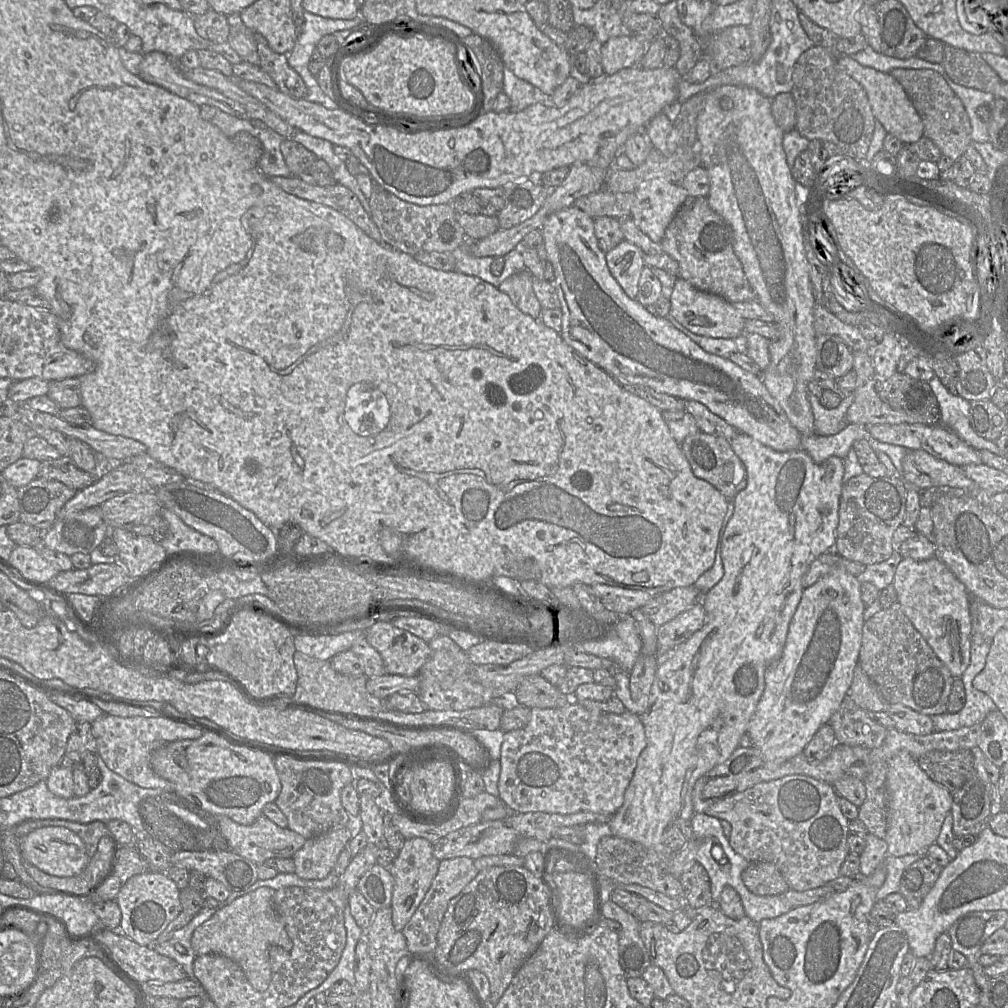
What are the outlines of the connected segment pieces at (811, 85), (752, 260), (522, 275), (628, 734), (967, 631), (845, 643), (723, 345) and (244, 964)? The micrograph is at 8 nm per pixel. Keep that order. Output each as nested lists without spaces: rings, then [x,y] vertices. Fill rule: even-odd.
[[[812,46],[794,64],[791,93],[796,104],[796,129],[808,140],[826,140],[847,150],[848,155],[863,159],[873,132],[873,116],[863,87],[838,64],[837,52]]]
[[[722,85],[706,94],[704,107],[697,118],[696,131],[701,144],[701,166],[704,167],[710,178],[710,191],[707,195],[709,206],[719,214],[731,227],[733,233],[733,249],[740,260],[744,274],[756,293],[756,299],[774,316],[774,321],[779,327],[780,335],[776,340],[771,340],[769,346],[770,363],[760,377],[771,394],[780,404],[790,423],[803,435],[815,434],[814,416],[808,398],[808,385],[816,370],[816,333],[814,329],[814,306],[815,300],[811,292],[809,276],[809,264],[804,249],[804,225],[801,215],[798,195],[795,191],[796,182],[793,179],[791,168],[787,164],[786,155],[782,147],[784,131],[776,124],[771,112],[772,99],[767,98],[753,88],[737,85]]]
[[[524,269],[508,277],[497,289],[506,294],[521,312],[534,319],[539,319],[542,306],[533,290],[533,279],[533,275],[527,269]]]
[[[575,701],[562,708],[531,708],[529,723],[522,729],[505,732],[500,755],[500,776],[498,782],[499,798],[512,811],[519,813],[546,812],[556,814],[573,814],[590,811],[614,815],[624,803],[624,794],[636,769],[637,761],[647,746],[645,728],[640,715],[625,711],[623,714],[589,711]]]
[[[935,556],[924,561],[903,558],[897,566],[892,584],[897,593],[897,602],[913,626],[921,633],[953,677],[961,678],[969,666],[971,658],[972,623],[969,602],[972,596],[965,585]]]
[[[836,568],[803,590],[782,655],[765,671],[765,688],[747,726],[746,735],[767,761],[782,763],[802,753],[849,693],[865,623],[860,587],[856,576]]]
[[[670,313],[666,319],[679,331],[692,339],[703,350],[710,354],[729,358],[732,353],[746,353],[747,335],[742,333],[736,338],[711,338],[695,334],[681,325]]]
[[[260,887],[236,898],[198,926],[191,937],[191,946],[196,955],[221,954],[233,960],[259,992],[265,991],[271,982],[269,948],[273,945],[286,951],[293,948],[293,942],[273,907],[274,893],[272,888]]]

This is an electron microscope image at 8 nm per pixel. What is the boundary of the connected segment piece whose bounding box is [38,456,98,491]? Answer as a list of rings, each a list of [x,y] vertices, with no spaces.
[[[62,456],[56,460],[41,461],[38,477],[60,481],[79,491],[95,483],[98,475],[79,469],[70,456]]]

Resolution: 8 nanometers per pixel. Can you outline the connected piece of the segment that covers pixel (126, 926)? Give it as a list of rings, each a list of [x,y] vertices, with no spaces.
[[[146,871],[131,876],[115,901],[121,910],[119,931],[142,946],[152,947],[158,935],[182,911],[180,890],[166,872]]]

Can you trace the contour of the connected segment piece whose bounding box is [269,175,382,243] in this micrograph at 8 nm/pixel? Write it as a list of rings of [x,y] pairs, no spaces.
[[[273,176],[271,181],[285,192],[301,199],[329,206],[353,221],[366,235],[378,243],[382,237],[375,222],[365,211],[358,197],[346,186],[336,183],[330,186],[308,184],[297,176]]]

